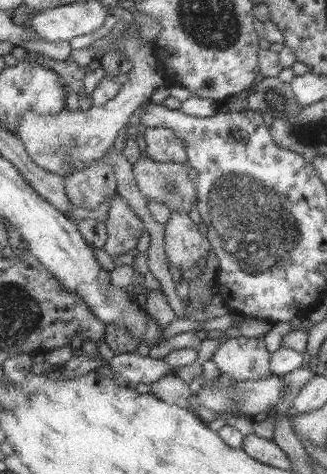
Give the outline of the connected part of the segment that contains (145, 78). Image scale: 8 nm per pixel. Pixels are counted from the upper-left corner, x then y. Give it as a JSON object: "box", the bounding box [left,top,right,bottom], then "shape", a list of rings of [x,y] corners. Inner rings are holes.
{"box":[17,38,165,177],"shape":[[[120,38],[116,48],[126,54],[132,70],[128,82],[122,85],[115,98],[106,105],[95,106],[86,111],[68,111],[64,109],[58,114],[40,116],[37,112],[26,110],[19,118],[17,136],[24,143],[26,153],[39,168],[60,177],[70,175],[74,164],[93,164],[103,159],[107,150],[113,146],[118,132],[126,127],[128,118],[134,114],[140,105],[151,99],[154,90],[165,87],[164,76],[160,72],[160,64],[156,62],[152,42],[136,39]]]}

